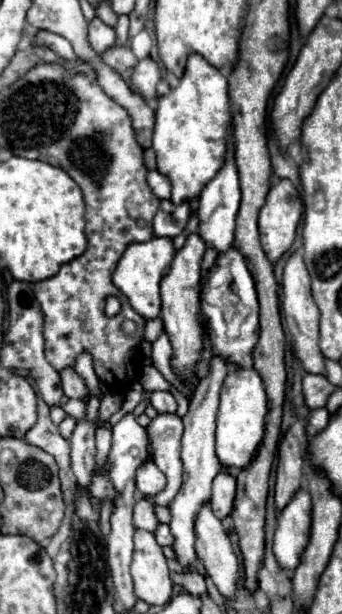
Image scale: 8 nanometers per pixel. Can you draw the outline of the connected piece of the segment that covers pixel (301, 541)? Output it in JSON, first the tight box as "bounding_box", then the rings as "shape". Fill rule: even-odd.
{"bounding_box":[274,490,312,570],"shape":[[[298,490],[294,500],[280,512],[274,536],[274,556],[282,570],[294,570],[310,540],[312,524],[310,494]]]}

